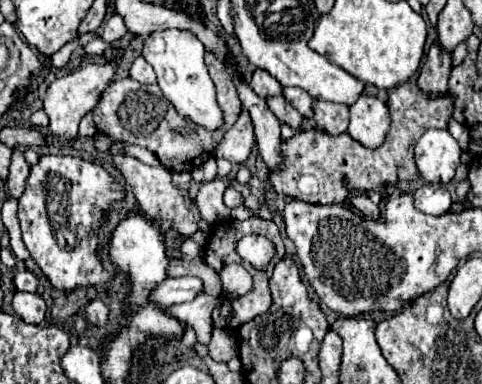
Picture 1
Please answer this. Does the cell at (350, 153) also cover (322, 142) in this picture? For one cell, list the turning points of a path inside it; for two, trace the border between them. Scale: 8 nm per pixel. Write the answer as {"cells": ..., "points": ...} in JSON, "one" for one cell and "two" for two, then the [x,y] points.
{"cells":"one","points":[[335,147]]}

